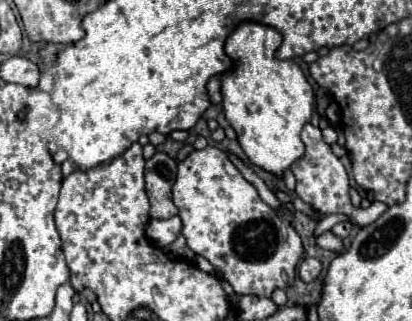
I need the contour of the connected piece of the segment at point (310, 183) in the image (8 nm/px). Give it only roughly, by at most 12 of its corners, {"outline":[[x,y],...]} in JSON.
{"outline":[[319,128],[301,132],[307,150],[291,166],[295,194],[355,226],[375,222],[383,202],[357,208],[349,176]]}

